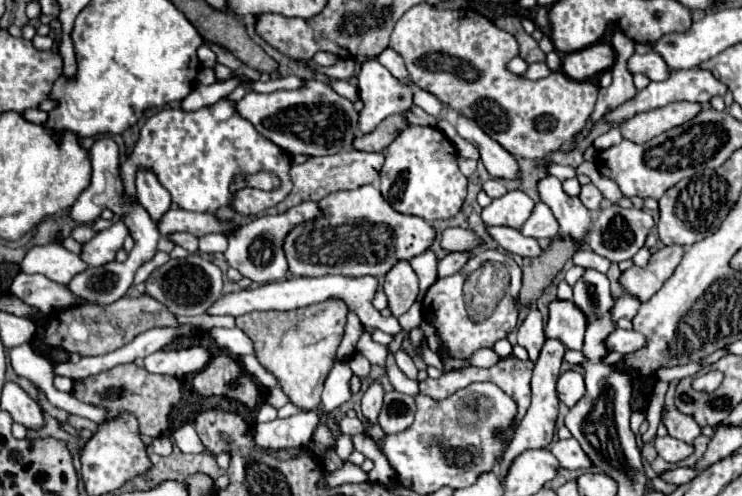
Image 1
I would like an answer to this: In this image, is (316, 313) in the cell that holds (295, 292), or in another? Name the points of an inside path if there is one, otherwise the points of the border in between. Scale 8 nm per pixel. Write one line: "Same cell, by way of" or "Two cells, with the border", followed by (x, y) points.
Two cells, with the border (291, 310), (296, 310), (297, 308), (304, 308), (305, 306), (310, 306), (311, 304), (317, 304)

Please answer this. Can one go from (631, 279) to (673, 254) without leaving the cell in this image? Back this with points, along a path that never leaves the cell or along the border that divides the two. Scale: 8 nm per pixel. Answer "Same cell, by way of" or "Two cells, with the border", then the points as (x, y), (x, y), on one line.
Same cell, by way of (653, 266)

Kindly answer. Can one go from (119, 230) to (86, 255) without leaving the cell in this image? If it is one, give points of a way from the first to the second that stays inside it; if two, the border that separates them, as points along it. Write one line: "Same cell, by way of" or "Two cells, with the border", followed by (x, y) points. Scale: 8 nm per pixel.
Same cell, by way of (101, 241)

